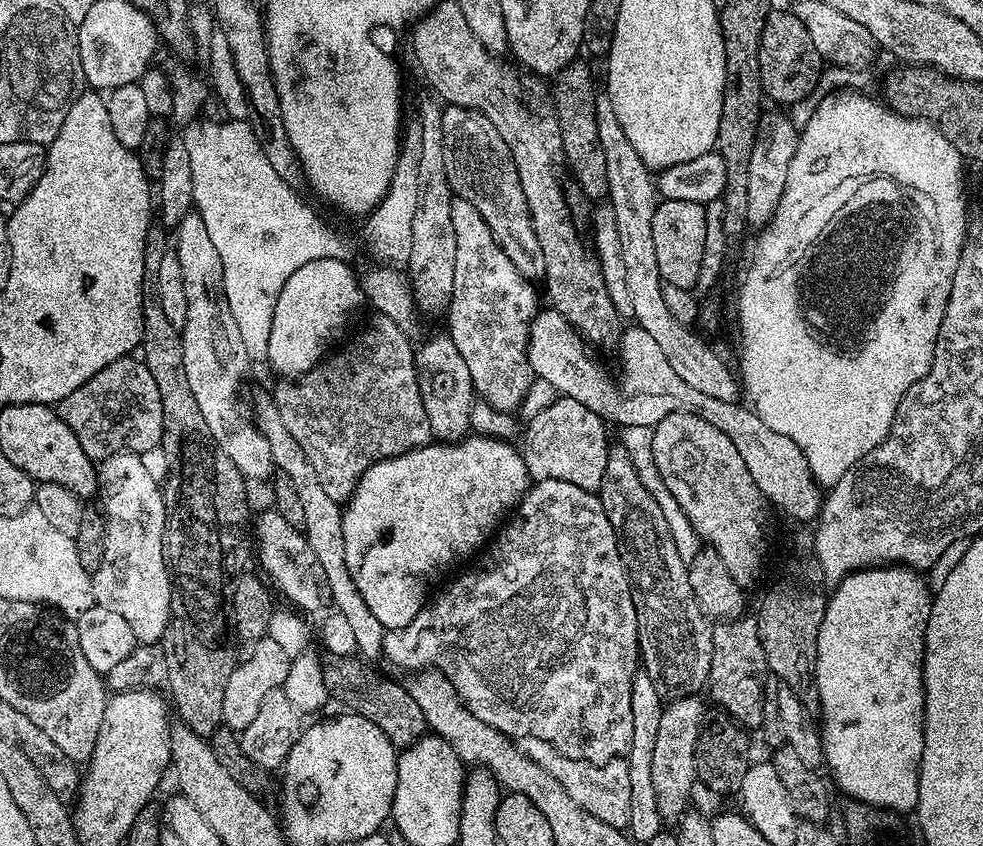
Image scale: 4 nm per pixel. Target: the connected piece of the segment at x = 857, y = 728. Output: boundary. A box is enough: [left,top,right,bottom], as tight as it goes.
[814,566,933,814]

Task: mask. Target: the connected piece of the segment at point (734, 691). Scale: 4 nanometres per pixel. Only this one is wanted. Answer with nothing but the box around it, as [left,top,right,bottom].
[706,616,769,730]

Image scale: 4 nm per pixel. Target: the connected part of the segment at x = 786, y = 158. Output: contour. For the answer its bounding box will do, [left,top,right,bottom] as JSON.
[746,112,800,230]

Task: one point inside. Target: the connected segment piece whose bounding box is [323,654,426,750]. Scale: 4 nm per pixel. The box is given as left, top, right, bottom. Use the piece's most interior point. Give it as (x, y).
(387, 703)

